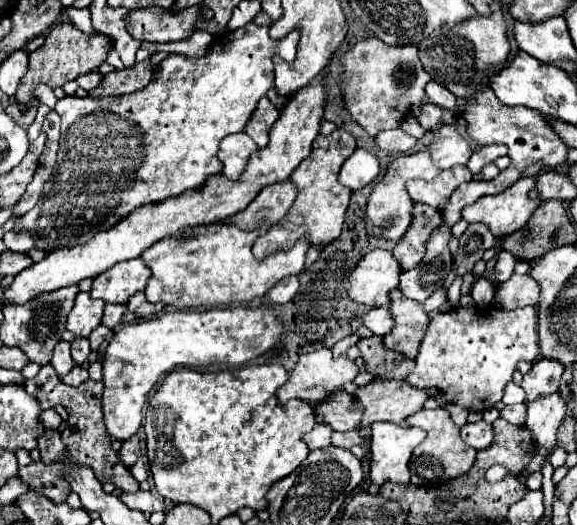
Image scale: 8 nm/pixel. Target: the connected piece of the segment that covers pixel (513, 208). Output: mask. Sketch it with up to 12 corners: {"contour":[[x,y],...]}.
{"contour":[[538,175],[466,205],[468,223],[496,237],[516,233],[540,205],[528,197]]}

